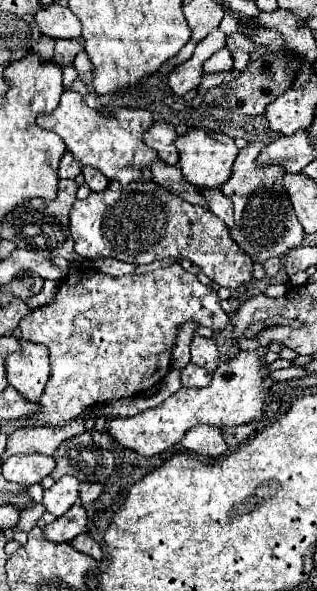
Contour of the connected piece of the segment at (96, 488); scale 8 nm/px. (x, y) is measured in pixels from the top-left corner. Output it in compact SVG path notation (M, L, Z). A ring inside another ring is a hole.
M80 483L80 501L82 503L92 503L94 499L98 499L102 493L102 485L100 483Z

